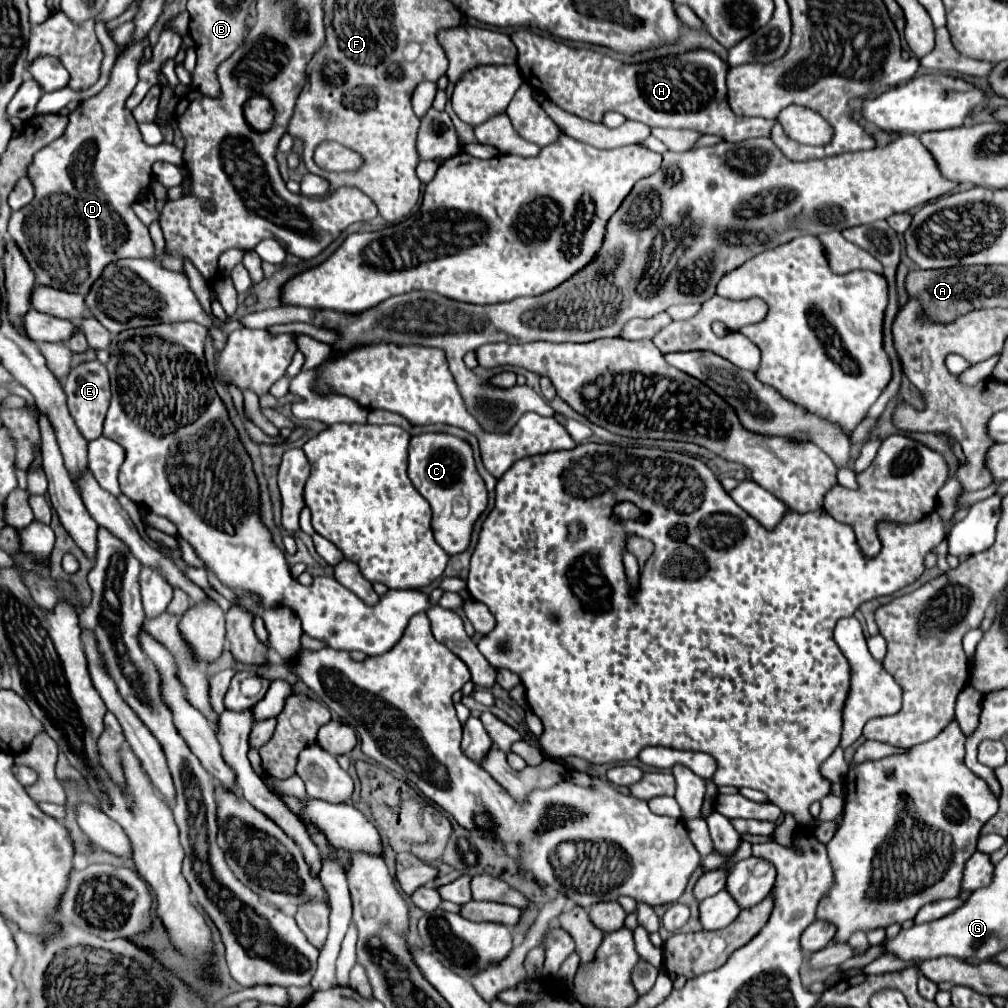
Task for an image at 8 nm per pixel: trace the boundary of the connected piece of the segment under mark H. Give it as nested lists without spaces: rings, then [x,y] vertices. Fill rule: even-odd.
[[[514,30],[520,72],[534,90],[542,92],[562,110],[590,122],[602,122],[606,112],[620,112],[650,128],[690,128],[716,134],[726,142],[770,136],[772,120],[736,116],[726,102],[726,74],[730,66],[712,50],[694,48],[678,56],[664,56],[640,64],[624,64],[586,48],[570,48],[528,30]]]

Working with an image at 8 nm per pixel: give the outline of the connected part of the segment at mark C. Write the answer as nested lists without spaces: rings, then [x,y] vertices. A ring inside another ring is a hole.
[[[450,434],[412,436],[408,448],[408,476],[416,490],[432,506],[432,530],[436,542],[450,556],[464,552],[470,544],[472,528],[478,516],[488,506],[488,492],[476,472],[470,444]]]

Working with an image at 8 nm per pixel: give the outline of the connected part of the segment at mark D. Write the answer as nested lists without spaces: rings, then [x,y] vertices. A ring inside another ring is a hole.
[[[144,38],[142,42],[130,46],[128,52],[124,52],[116,60],[110,82],[102,88],[102,92],[78,104],[78,108],[70,114],[70,124],[64,136],[36,152],[34,162],[28,168],[28,176],[32,178],[36,196],[28,206],[12,212],[12,218],[8,222],[8,234],[20,248],[20,252],[24,252],[24,258],[34,272],[36,284],[48,284],[50,288],[60,288],[64,292],[86,296],[88,288],[92,288],[92,284],[100,278],[100,272],[104,272],[110,262],[122,258],[152,258],[152,238],[148,234],[148,228],[134,214],[132,204],[138,202],[140,190],[148,188],[148,184],[152,182],[152,164],[180,164],[182,152],[174,144],[166,142],[160,146],[144,144],[132,112],[126,110],[126,100],[138,82],[136,70],[148,44],[148,38]]]

